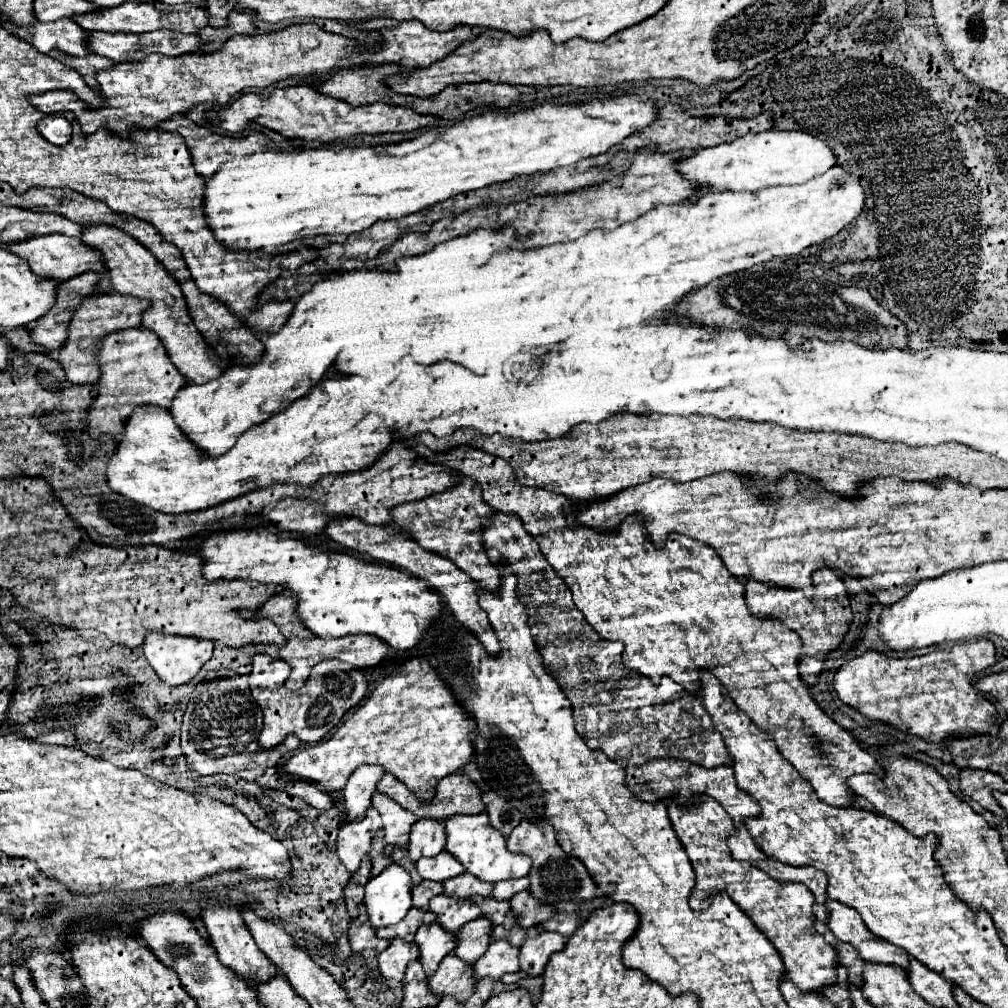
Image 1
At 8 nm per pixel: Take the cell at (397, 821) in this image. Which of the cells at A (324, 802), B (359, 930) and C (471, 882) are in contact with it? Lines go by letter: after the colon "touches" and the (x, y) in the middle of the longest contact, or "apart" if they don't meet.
A: apart
B: apart
C: apart

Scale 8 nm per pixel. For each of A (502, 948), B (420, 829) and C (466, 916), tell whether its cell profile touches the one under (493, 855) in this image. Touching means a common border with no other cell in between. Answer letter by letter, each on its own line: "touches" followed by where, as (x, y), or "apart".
A: apart
B: touches (445, 833)
C: apart

